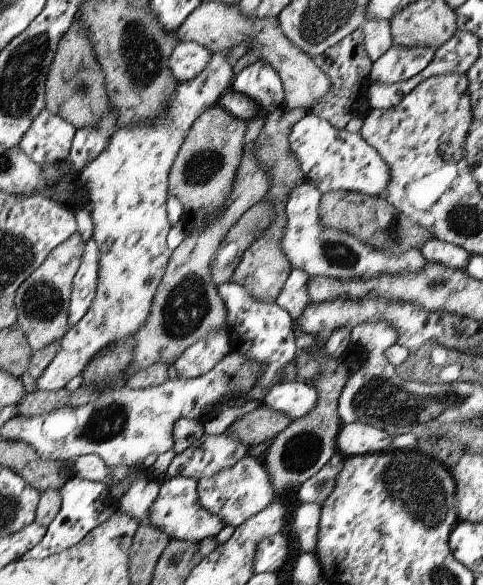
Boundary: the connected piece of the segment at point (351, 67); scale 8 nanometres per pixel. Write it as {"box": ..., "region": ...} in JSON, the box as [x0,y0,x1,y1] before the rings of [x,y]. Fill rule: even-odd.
{"box":[308,28,372,130],"region":[[[357,28],[349,36],[337,42],[335,46],[325,50],[323,54],[312,57],[315,66],[329,76],[331,87],[321,103],[311,106],[308,113],[318,114],[319,118],[325,119],[331,126],[339,130],[344,129],[351,118],[360,115],[361,102],[365,100],[366,90],[371,84],[369,76],[372,62],[365,50],[363,39],[363,31],[361,28]]]}

